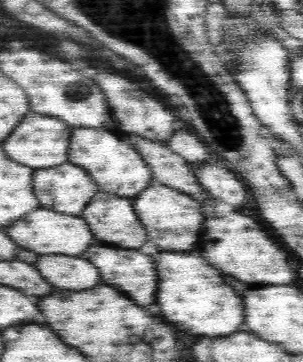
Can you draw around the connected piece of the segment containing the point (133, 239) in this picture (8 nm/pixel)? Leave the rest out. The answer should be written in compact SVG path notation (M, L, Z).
M97 192L81 216L93 228L95 240L119 248L139 248L147 242L147 234L135 214L133 202L135 198Z

